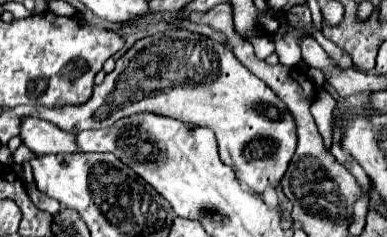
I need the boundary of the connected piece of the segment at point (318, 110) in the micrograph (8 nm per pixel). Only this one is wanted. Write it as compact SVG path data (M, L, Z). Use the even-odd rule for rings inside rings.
M319 89L313 105L311 105L311 113L315 117L315 123L319 127L319 133L325 141L325 147L331 149L333 143L333 111L335 111L337 103L335 99L329 95L327 89Z

